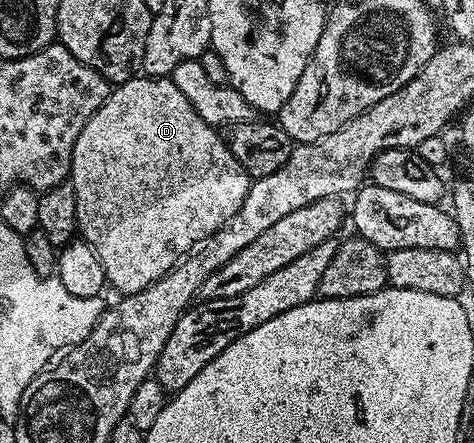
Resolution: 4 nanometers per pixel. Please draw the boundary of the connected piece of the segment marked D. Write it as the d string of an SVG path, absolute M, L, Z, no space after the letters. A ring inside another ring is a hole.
M134 77L125 83L116 84L103 101L103 105L87 121L87 125L83 125L83 133L79 133L79 141L75 141L71 172L77 206L77 229L80 238L89 243L91 249L95 249L99 265L103 265L105 282L110 288L114 287L117 290L118 296L139 293L139 289L147 289L147 285L159 281L159 277L163 277L172 267L176 267L197 244L211 237L211 233L215 233L224 223L228 223L231 217L235 217L235 213L239 213L243 197L247 197L251 180L243 165L235 161L228 142L217 135L220 135L218 128L211 127L207 121L199 117L199 113L195 113L191 101L187 101L187 97L179 93L179 89L169 77Z

